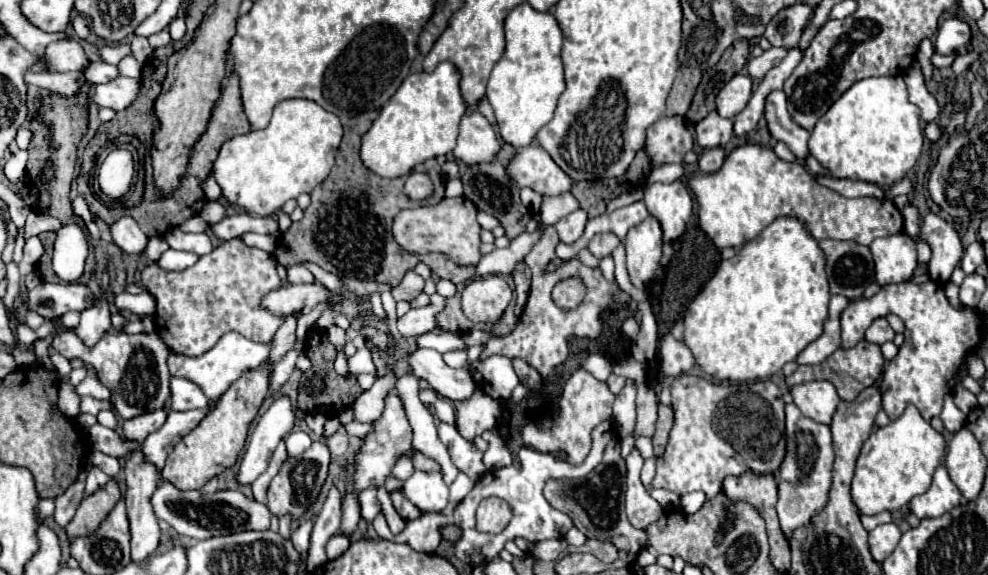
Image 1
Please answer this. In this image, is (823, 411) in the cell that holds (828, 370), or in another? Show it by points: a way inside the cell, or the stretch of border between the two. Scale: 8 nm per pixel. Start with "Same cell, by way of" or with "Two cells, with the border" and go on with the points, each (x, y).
Two cells, with the border (790, 391), (794, 386), (808, 383), (809, 381), (829, 381), (829, 383), (833, 384), (833, 387), (837, 390), (837, 395), (842, 400)

